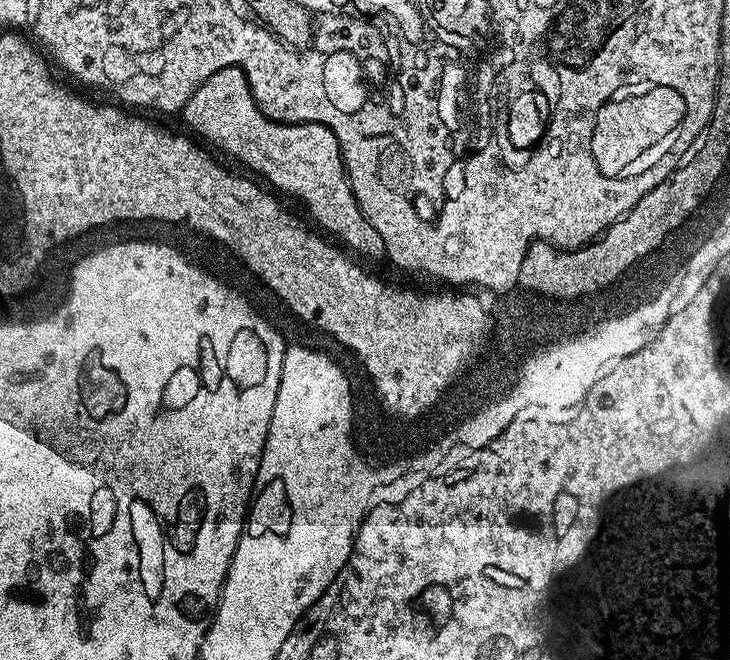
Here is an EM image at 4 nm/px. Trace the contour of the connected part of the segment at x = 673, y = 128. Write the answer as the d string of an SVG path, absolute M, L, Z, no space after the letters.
M653 84L645 89L637 96L621 95L610 99L598 110L592 131L592 153L602 174L643 176L645 165L640 164L640 160L647 161L655 157L668 142L664 140L670 139L676 131L681 131L684 118L688 115L682 94L661 84Z

